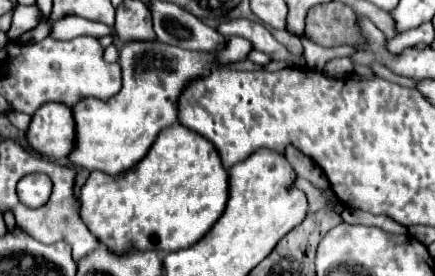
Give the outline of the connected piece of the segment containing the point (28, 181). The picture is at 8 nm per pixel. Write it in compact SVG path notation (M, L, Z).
M26 175L22 181L18 181L18 197L24 205L40 207L48 201L52 191L52 181L46 175Z

